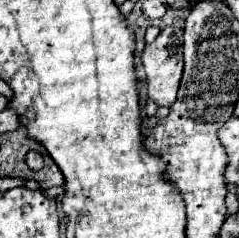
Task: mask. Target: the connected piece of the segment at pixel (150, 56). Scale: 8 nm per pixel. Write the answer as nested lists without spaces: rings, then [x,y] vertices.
[[[164,28],[158,38],[144,48],[148,98],[158,106],[172,106],[182,76],[182,30]]]

